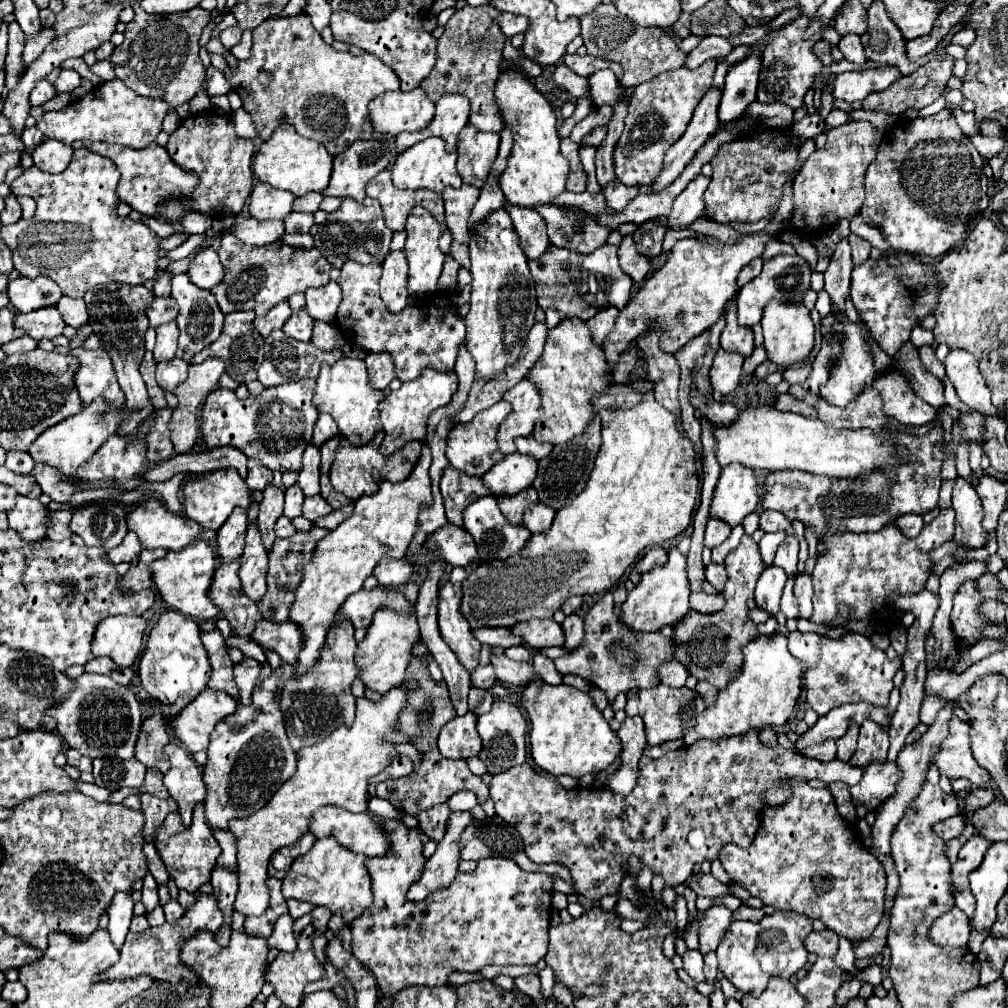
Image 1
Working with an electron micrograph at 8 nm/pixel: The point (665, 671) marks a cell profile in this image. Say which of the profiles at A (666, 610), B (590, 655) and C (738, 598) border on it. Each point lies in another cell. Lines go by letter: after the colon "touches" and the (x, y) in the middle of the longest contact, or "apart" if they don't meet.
A: apart
B: touches (659, 666)
C: touches (683, 665)

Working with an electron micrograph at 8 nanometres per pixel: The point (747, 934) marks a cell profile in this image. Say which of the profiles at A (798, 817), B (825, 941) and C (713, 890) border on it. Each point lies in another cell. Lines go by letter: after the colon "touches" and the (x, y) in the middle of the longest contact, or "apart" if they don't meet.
A: touches (796, 912)
B: touches (804, 939)
C: apart

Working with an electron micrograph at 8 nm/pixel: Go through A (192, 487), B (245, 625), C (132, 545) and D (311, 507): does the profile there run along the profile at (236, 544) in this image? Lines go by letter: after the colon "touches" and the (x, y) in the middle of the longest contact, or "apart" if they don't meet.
A: touches (231, 514)
B: touches (231, 560)
C: apart
D: apart

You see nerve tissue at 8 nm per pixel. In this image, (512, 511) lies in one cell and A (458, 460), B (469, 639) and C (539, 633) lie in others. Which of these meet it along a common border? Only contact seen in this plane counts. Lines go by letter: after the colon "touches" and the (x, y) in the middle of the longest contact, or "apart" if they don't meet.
A: apart
B: apart
C: apart

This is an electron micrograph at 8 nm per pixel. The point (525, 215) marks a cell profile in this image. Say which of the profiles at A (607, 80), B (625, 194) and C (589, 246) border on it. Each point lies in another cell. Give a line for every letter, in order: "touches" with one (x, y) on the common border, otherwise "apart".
A: apart
B: apart
C: touches (546, 225)

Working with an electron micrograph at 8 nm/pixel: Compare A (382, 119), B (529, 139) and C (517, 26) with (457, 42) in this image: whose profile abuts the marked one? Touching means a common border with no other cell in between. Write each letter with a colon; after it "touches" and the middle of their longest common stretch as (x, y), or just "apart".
A: touches (427, 93)
B: touches (495, 96)
C: touches (499, 25)

